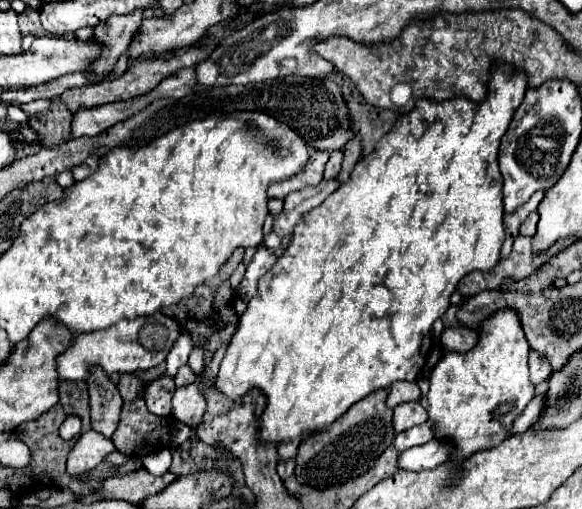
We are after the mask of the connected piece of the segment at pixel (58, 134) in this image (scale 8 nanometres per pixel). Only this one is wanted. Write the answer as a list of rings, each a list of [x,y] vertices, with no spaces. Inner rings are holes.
[[[55,99],[55,105],[47,113],[33,117],[29,125],[41,137],[41,145],[47,149],[53,149],[69,141],[71,119],[73,115],[65,109],[61,99]]]

